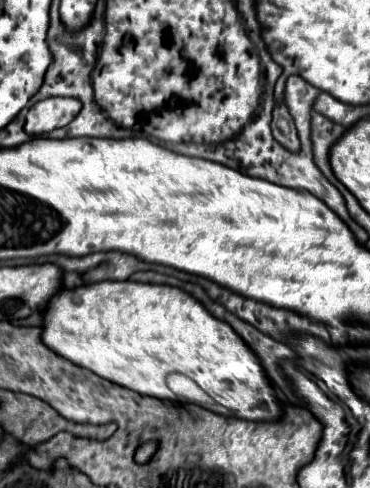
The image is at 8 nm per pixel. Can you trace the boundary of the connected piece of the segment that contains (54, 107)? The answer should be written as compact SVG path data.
M75 98L41 100L27 112L25 130L27 134L45 134L55 128L63 128L77 116L79 110L81 102Z

